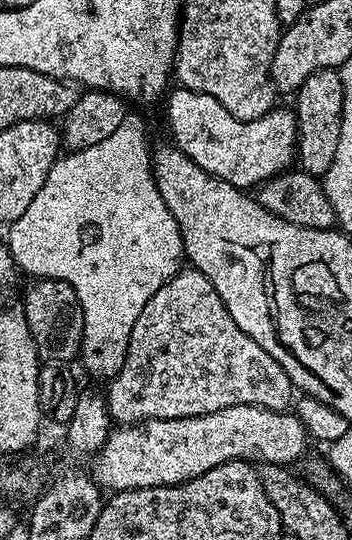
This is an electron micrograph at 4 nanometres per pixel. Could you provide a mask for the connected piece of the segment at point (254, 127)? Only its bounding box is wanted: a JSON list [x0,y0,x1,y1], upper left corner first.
[163,88,296,192]

